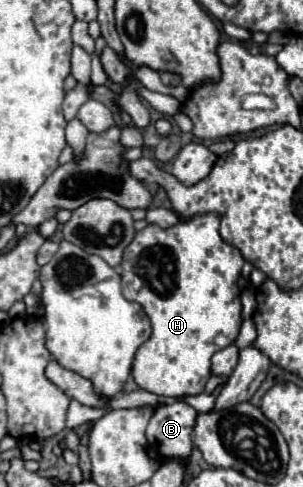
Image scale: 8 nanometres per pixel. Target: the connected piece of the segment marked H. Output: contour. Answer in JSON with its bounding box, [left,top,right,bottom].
[120,213,244,397]

